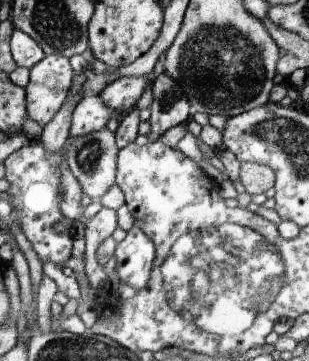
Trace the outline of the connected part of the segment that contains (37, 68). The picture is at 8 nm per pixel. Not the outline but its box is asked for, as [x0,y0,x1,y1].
[27,56,74,126]

